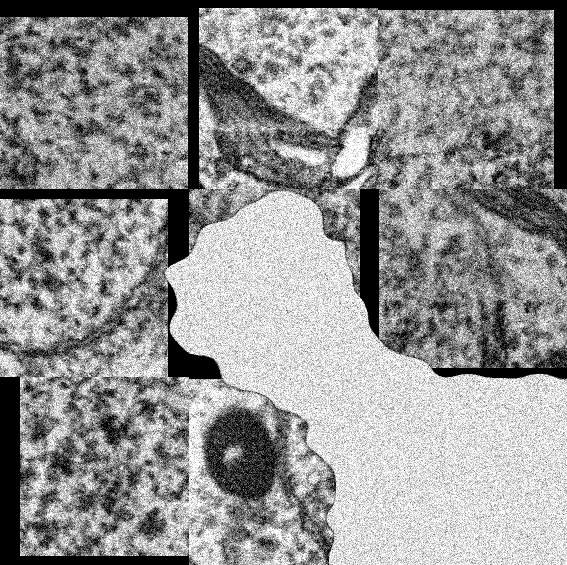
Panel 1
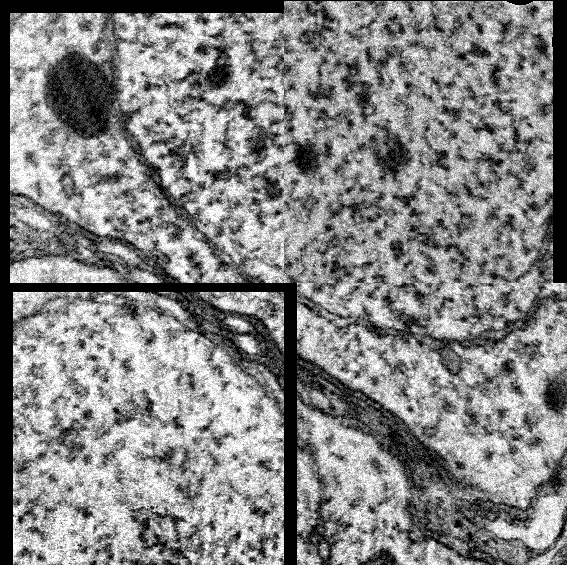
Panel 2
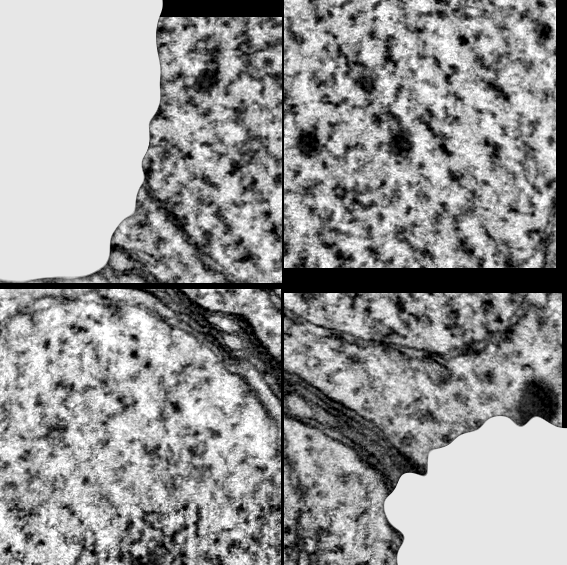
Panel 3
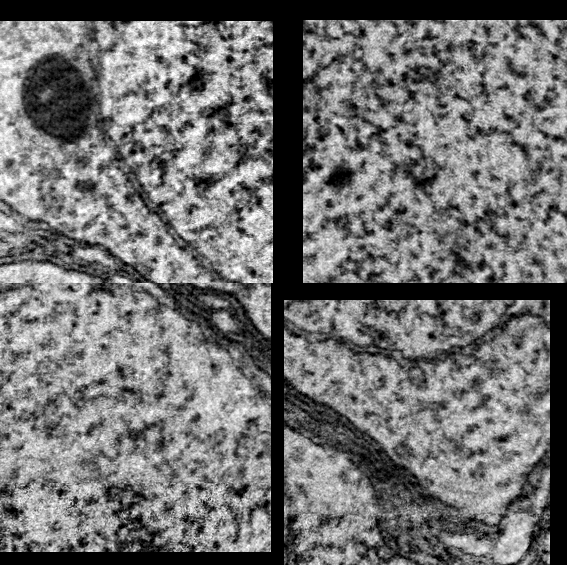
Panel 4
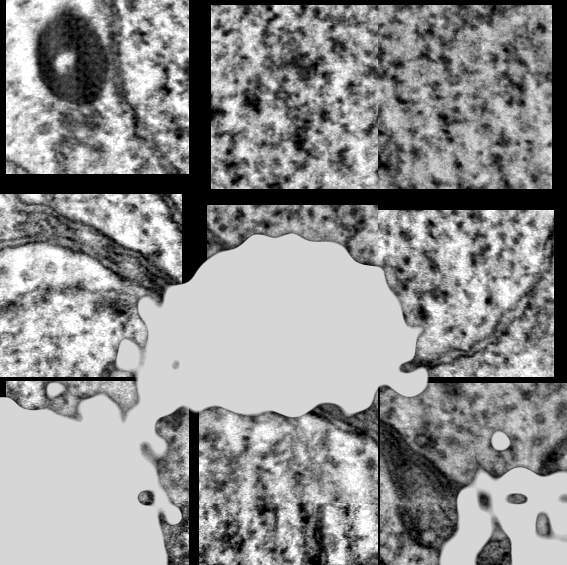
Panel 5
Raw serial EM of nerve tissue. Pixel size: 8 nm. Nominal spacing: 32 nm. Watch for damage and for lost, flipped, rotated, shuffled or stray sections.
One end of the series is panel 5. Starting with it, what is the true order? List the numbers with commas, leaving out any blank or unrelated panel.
5, 1, 4, 2, 3

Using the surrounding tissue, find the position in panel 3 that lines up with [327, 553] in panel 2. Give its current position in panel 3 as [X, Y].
[308, 563]

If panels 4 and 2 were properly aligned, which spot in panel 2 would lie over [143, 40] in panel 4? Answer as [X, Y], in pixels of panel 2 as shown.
[163, 33]

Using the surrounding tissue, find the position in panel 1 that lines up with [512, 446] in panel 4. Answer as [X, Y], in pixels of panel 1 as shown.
[351, 60]

